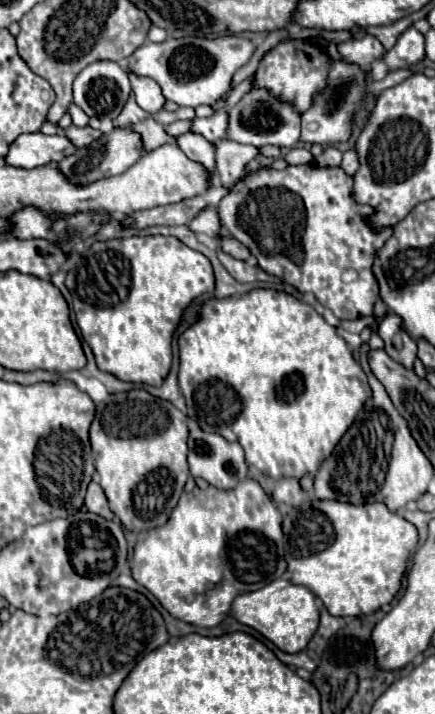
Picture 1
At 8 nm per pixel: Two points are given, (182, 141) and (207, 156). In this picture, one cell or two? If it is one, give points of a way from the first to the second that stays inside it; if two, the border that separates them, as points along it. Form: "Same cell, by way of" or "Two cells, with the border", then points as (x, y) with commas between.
Same cell, by way of (206, 155)

